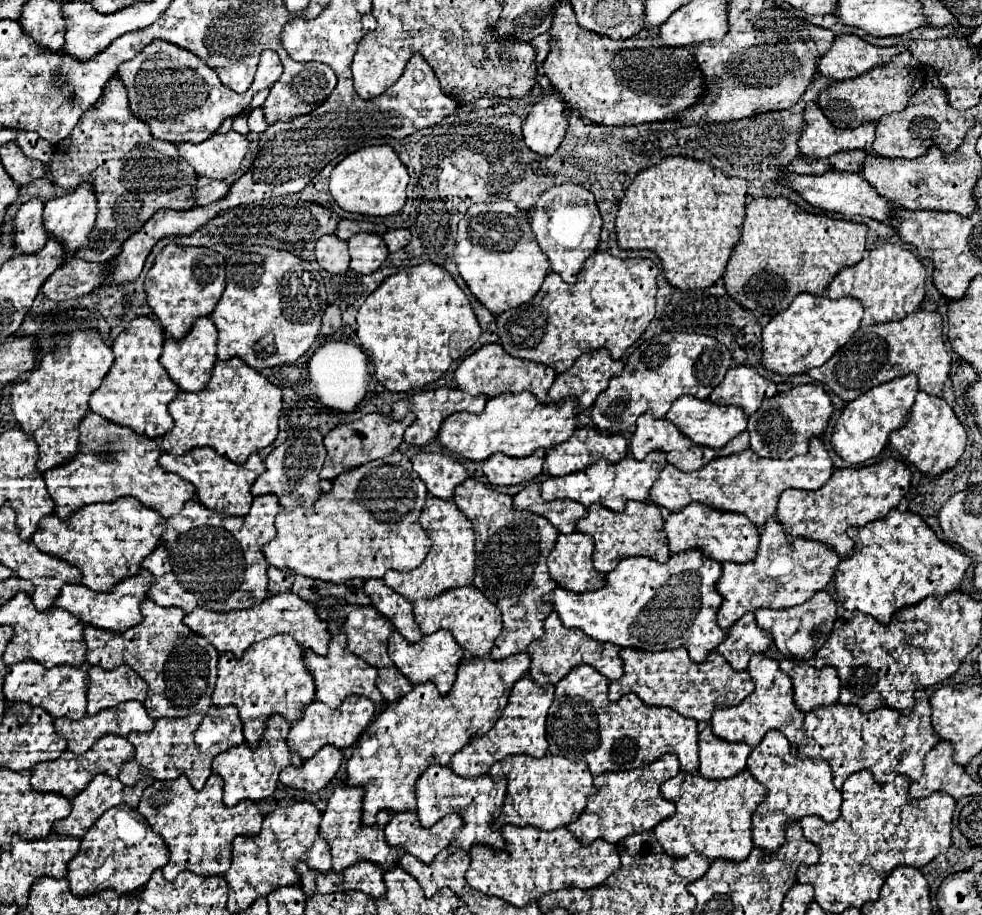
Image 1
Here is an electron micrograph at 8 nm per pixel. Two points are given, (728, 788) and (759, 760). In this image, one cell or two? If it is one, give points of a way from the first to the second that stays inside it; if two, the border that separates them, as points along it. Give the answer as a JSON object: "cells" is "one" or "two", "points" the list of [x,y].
{"cells":"two","points":[[746,768],[760,783],[768,787],[766,797],[764,797],[764,800],[753,812],[751,818],[751,838],[755,846]]}

